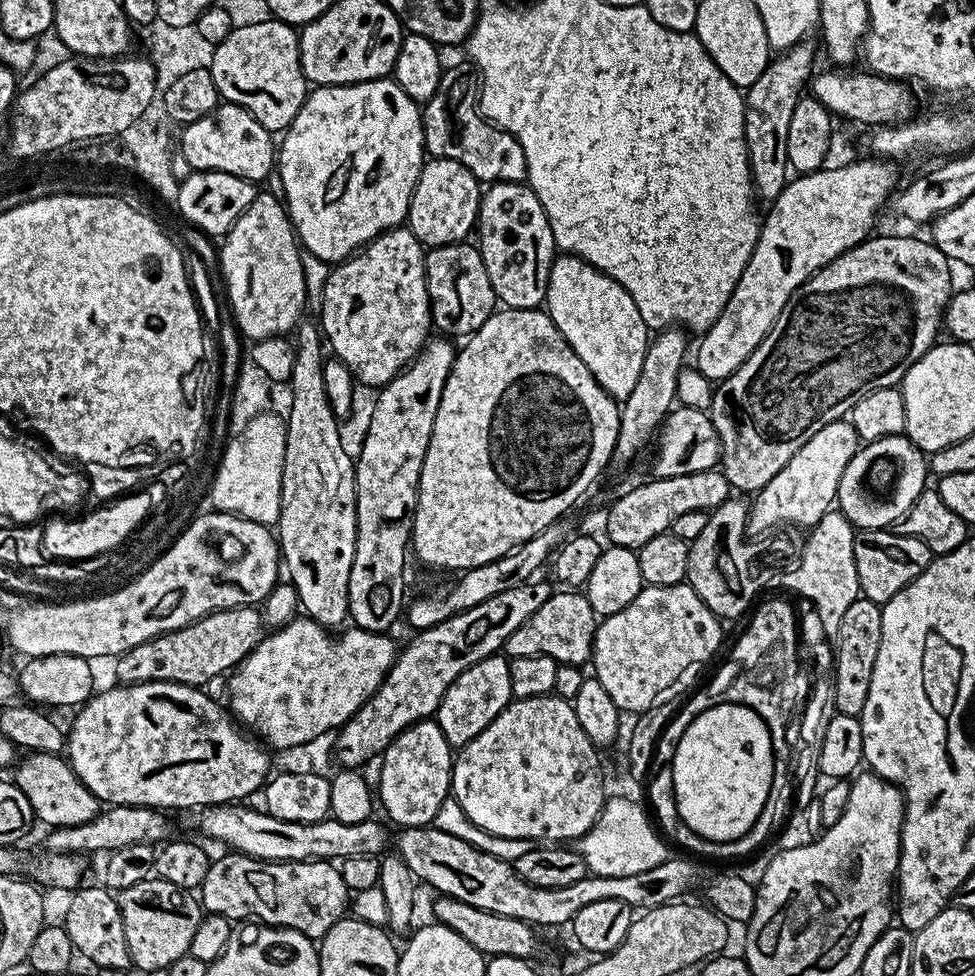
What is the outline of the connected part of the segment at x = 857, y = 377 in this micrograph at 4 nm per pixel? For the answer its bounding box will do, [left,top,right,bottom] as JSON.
[710,236,954,494]

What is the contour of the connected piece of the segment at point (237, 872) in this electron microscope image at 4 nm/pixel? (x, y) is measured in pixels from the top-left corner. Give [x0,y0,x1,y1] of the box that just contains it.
[198,854,350,942]

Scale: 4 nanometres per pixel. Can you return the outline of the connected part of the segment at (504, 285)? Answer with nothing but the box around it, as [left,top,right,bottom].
[478,182,558,308]

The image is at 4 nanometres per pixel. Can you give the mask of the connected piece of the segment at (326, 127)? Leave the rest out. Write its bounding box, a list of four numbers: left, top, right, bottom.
[278,78,426,266]

